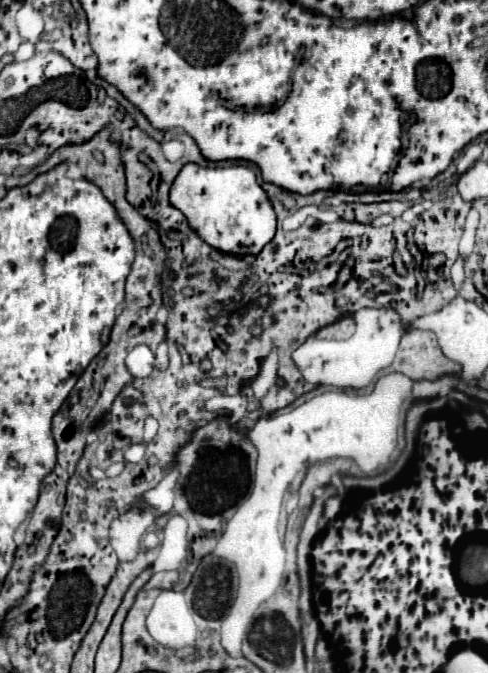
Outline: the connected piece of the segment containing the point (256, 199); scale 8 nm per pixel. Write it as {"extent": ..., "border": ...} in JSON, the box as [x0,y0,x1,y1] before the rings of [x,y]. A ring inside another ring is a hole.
{"extent":[169,163,275,254],"border":[[[196,163],[183,166],[175,178],[169,202],[181,210],[197,236],[211,248],[233,254],[259,254],[267,242],[275,236],[275,212],[269,196],[257,184],[257,176],[247,166],[203,167]]]}

